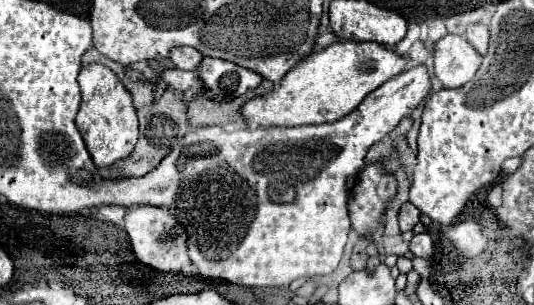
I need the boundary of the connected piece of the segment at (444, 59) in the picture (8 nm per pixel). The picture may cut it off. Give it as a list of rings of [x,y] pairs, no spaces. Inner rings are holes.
[[[446,35],[434,45],[434,75],[444,87],[462,87],[478,71],[482,57],[460,35]]]

